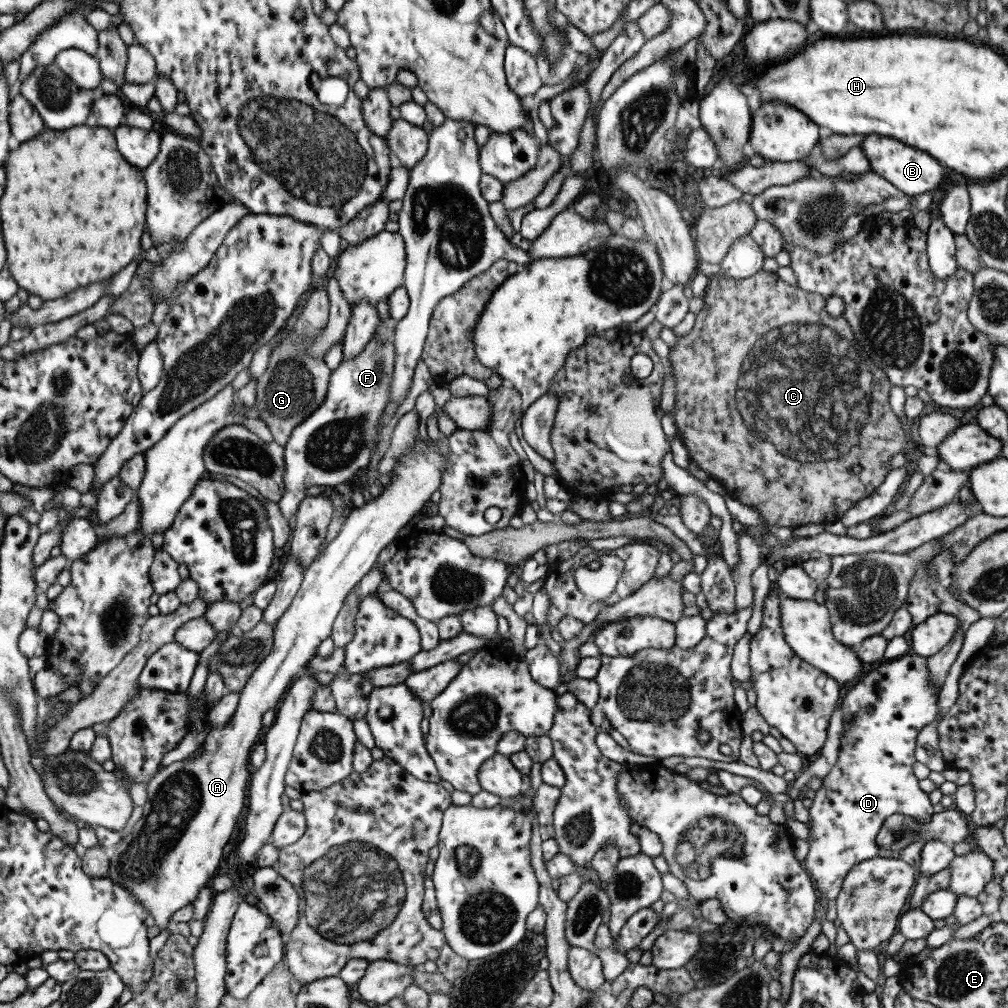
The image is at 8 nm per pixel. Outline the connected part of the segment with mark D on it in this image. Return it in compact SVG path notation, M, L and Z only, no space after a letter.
M904 654L892 661L872 666L870 672L849 687L843 696L839 705L843 713L843 725L850 717L853 718L853 725L841 735L836 763L821 778L821 786L815 791L813 802L807 809L807 826L810 829L806 841L809 848L805 860L802 861L803 868L813 880L813 887L817 892L822 892L830 904L839 894L842 878L861 860L875 857L899 858L914 867L919 862L921 847L925 844L921 838L900 851L880 849L874 840L883 819L890 814L899 813L926 823L933 812L927 794L917 785L918 780L911 772L911 766L916 761L914 746L917 733L938 716L938 692L939 689L930 681L923 658Z

